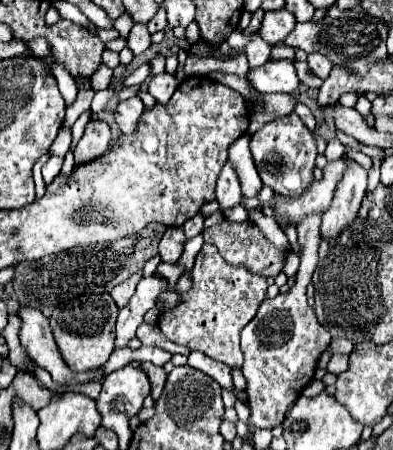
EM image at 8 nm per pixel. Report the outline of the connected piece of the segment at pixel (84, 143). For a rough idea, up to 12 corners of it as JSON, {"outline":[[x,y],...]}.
{"outline":[[90,120],[74,150],[76,166],[100,158],[112,140],[110,126]]}

